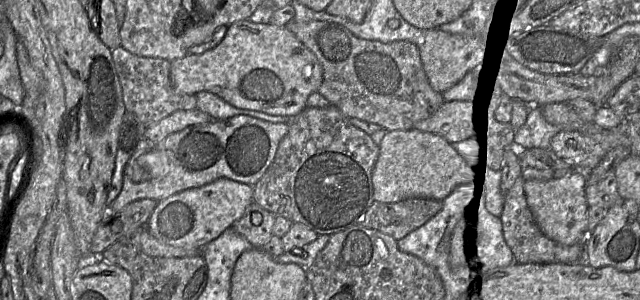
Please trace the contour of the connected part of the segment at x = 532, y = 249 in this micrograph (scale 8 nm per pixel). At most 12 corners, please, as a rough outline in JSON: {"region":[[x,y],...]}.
{"region":[[521,175],[507,192],[503,235],[515,262],[583,262],[584,242],[543,234]]}

